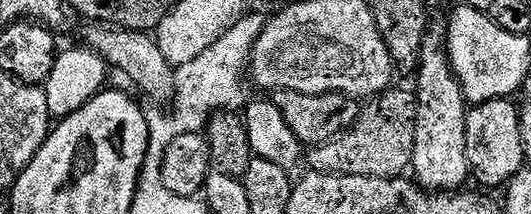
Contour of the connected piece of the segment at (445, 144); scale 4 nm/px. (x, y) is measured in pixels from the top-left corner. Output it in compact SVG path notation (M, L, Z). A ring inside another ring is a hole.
M444 20L430 22L419 52L413 159L413 177L428 191L459 191L472 176L467 158L467 111L469 102L452 71L447 55L447 25Z

